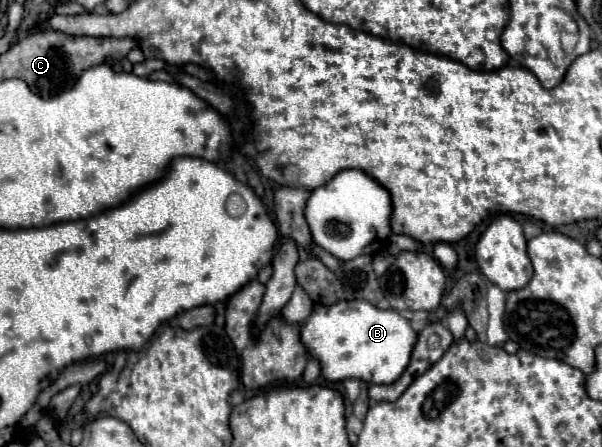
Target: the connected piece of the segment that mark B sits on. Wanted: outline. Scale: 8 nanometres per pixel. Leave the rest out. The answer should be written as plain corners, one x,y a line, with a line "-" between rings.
352,299
334,305
314,305
310,317
300,327
300,339
306,353
320,361
326,381
358,379
364,383
390,385
408,367
416,331
408,319
400,317
394,309
382,311
362,299

